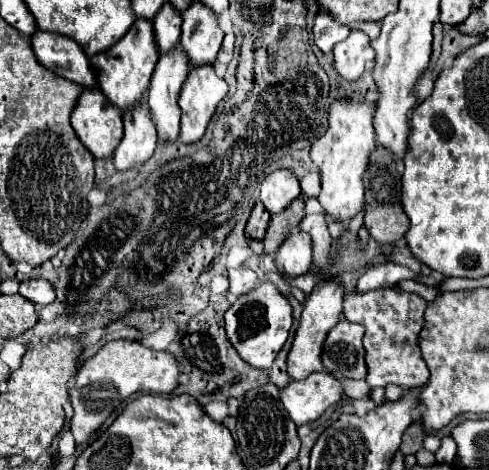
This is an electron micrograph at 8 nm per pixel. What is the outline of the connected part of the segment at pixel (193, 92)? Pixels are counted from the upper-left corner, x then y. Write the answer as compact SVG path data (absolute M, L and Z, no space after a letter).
M204 65L204 69L196 69L196 73L188 75L178 99L182 109L180 141L184 145L198 143L204 137L218 103L226 97L226 93L228 85L224 79L216 77L212 65Z

